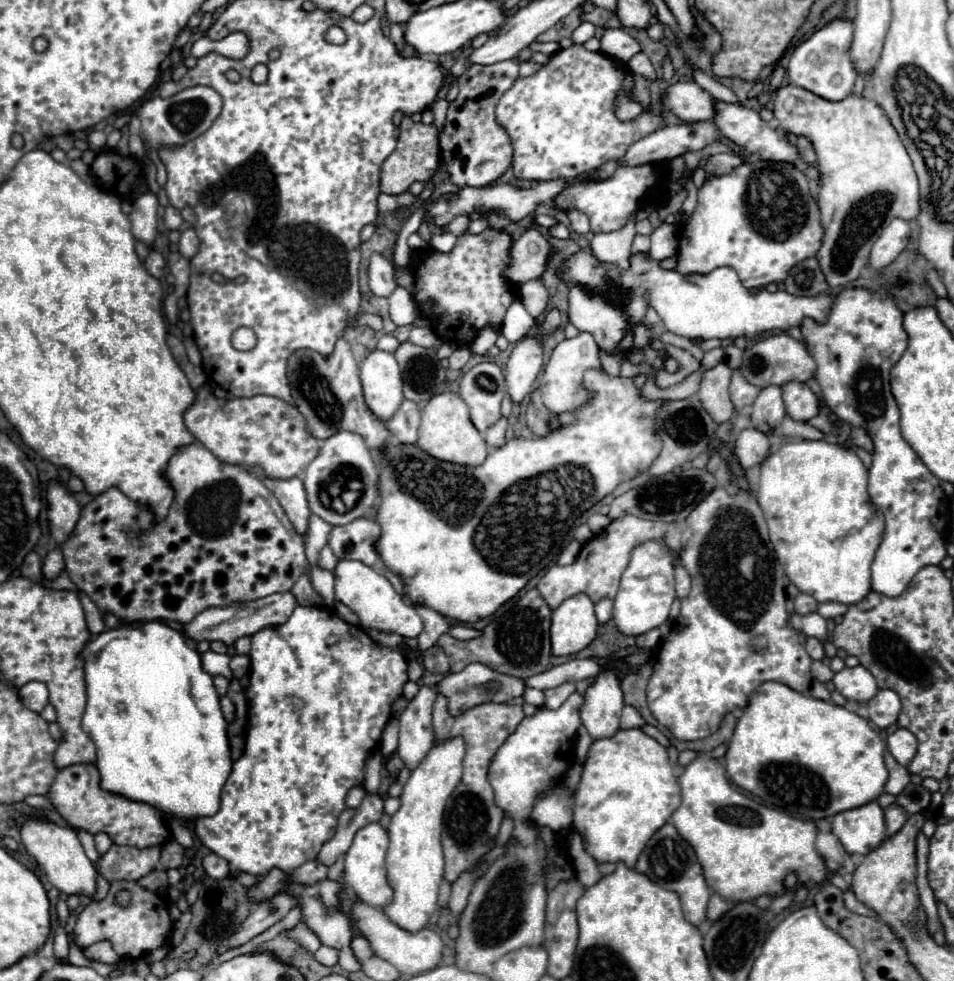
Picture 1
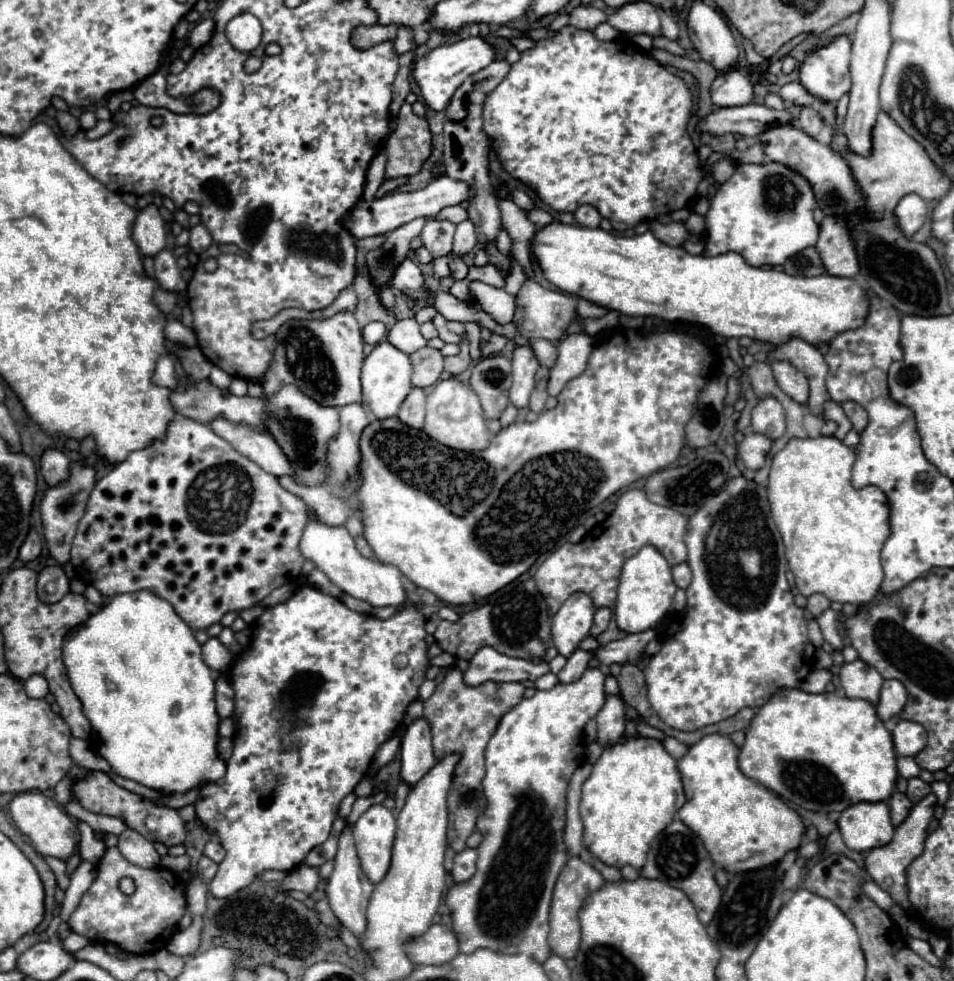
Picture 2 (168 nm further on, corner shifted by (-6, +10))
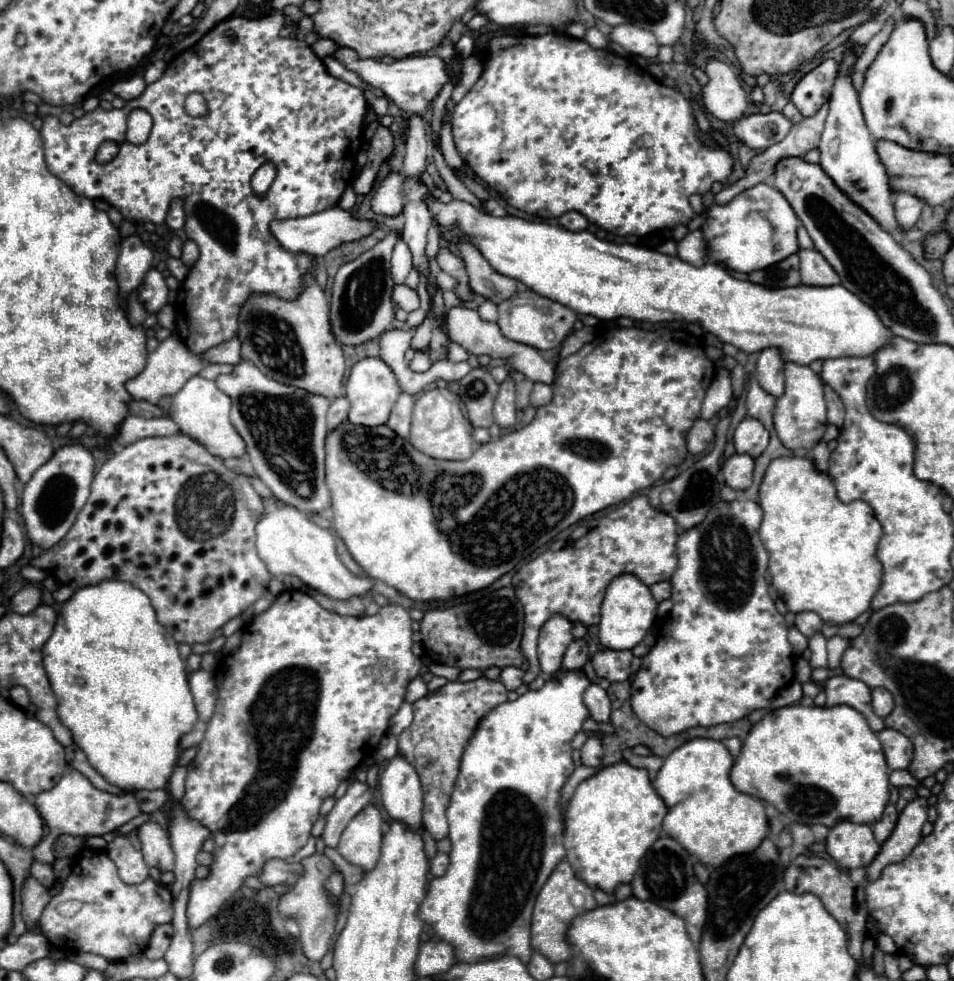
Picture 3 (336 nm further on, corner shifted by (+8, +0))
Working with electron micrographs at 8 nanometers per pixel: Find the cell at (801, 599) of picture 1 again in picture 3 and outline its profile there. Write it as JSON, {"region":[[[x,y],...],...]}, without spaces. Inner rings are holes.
{"region":[[[800,612],[796,614],[796,624],[794,624],[806,638],[812,638],[816,632],[822,628],[822,620],[814,612]]]}

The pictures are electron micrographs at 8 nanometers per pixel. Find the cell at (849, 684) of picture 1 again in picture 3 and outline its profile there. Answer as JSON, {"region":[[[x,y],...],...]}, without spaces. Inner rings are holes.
{"region":[[[834,676],[826,680],[824,692],[826,692],[826,706],[838,706],[838,704],[852,706],[868,720],[874,732],[880,732],[884,728],[884,720],[872,712],[870,688],[864,682],[848,676]]]}

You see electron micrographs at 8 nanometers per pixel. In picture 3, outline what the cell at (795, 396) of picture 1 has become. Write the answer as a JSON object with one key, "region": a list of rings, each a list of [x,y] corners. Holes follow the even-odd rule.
{"region":[[[764,348],[760,352],[756,362],[756,378],[768,394],[776,398],[784,394],[784,360],[778,348]]]}

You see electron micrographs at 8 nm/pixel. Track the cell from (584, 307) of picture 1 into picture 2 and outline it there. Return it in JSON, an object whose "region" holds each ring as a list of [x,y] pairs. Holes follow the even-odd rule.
{"region":[[[578,298],[576,312],[578,312],[580,318],[598,318],[598,316],[604,316],[608,310],[602,308],[602,306],[598,306],[598,304],[594,304],[594,302],[588,302],[584,298]]]}

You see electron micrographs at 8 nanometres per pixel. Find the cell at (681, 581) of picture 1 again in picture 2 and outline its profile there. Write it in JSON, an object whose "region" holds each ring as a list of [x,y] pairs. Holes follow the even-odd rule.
{"region":[[[686,562],[674,566],[672,576],[674,576],[674,582],[678,588],[688,588],[688,584],[692,582],[692,572],[690,572],[690,566]]]}

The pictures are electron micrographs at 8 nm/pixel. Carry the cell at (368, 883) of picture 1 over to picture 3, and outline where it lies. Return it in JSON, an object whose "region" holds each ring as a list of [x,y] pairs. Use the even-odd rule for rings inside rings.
{"region":[[[368,804],[344,828],[338,842],[338,852],[350,864],[362,866],[368,872],[368,868],[374,868],[376,860],[380,858],[380,844],[382,844],[382,816],[374,804]]]}

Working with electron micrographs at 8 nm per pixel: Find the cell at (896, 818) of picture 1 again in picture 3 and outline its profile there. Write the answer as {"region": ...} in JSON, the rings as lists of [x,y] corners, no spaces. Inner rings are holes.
{"region":[[[888,804],[886,810],[884,810],[884,816],[878,822],[872,824],[872,832],[874,832],[876,842],[880,842],[880,844],[886,842],[888,836],[892,834],[892,830],[894,830],[896,822],[898,822],[898,810],[894,808],[894,804]]]}

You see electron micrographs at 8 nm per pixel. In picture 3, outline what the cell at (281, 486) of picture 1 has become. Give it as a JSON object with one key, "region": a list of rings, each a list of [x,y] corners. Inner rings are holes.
{"region":[[[202,376],[190,378],[182,390],[178,390],[172,396],[164,396],[158,406],[172,418],[180,428],[184,428],[184,434],[198,440],[202,446],[208,448],[218,458],[240,458],[246,454],[244,440],[240,440],[240,434],[232,428],[232,422],[228,418],[230,414],[230,400],[224,396],[224,392],[218,390],[218,386],[212,380],[206,380]]]}

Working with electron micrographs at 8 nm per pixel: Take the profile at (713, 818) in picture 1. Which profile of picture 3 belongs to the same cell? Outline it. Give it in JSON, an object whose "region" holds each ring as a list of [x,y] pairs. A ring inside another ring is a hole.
{"region":[[[694,738],[676,748],[662,764],[654,790],[660,794],[668,812],[662,830],[682,844],[702,864],[724,864],[728,856],[752,852],[764,836],[768,836],[768,816],[764,804],[756,796],[736,790],[730,782],[734,758],[728,748],[712,738]]]}

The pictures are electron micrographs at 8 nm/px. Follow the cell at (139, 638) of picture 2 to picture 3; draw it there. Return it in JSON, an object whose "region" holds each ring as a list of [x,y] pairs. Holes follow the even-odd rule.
{"region":[[[102,580],[100,584],[84,586],[84,588],[76,590],[70,596],[70,600],[58,604],[58,620],[56,620],[52,636],[48,638],[48,642],[42,648],[42,656],[44,656],[44,668],[46,668],[46,674],[50,678],[52,690],[58,698],[58,716],[60,716],[62,724],[72,730],[74,742],[84,750],[92,768],[96,772],[100,772],[110,784],[114,784],[122,790],[158,790],[158,788],[164,788],[168,784],[168,778],[170,778],[170,774],[176,766],[176,760],[180,756],[180,748],[178,748],[180,736],[188,734],[196,724],[196,708],[194,708],[190,688],[188,688],[186,666],[178,654],[178,644],[158,624],[156,612],[152,608],[148,596],[144,592],[140,592],[136,586],[132,586],[130,582],[120,582],[120,580]]]}

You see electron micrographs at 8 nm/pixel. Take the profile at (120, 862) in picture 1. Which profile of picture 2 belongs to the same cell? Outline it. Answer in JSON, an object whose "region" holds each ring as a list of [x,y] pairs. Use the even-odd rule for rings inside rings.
{"region":[[[126,828],[120,834],[118,848],[128,862],[132,862],[140,868],[158,868],[160,866],[160,856],[158,856],[154,844],[130,828]]]}

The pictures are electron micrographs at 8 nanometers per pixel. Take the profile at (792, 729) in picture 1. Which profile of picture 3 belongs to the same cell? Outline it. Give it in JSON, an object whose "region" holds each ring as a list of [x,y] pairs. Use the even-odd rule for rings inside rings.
{"region":[[[794,704],[766,714],[758,724],[752,726],[748,738],[744,740],[730,780],[740,792],[756,796],[778,808],[778,812],[782,812],[788,820],[808,826],[824,824],[826,828],[832,828],[840,820],[874,824],[880,820],[890,798],[888,764],[882,752],[882,744],[870,730],[866,718],[848,706],[820,708]]]}

